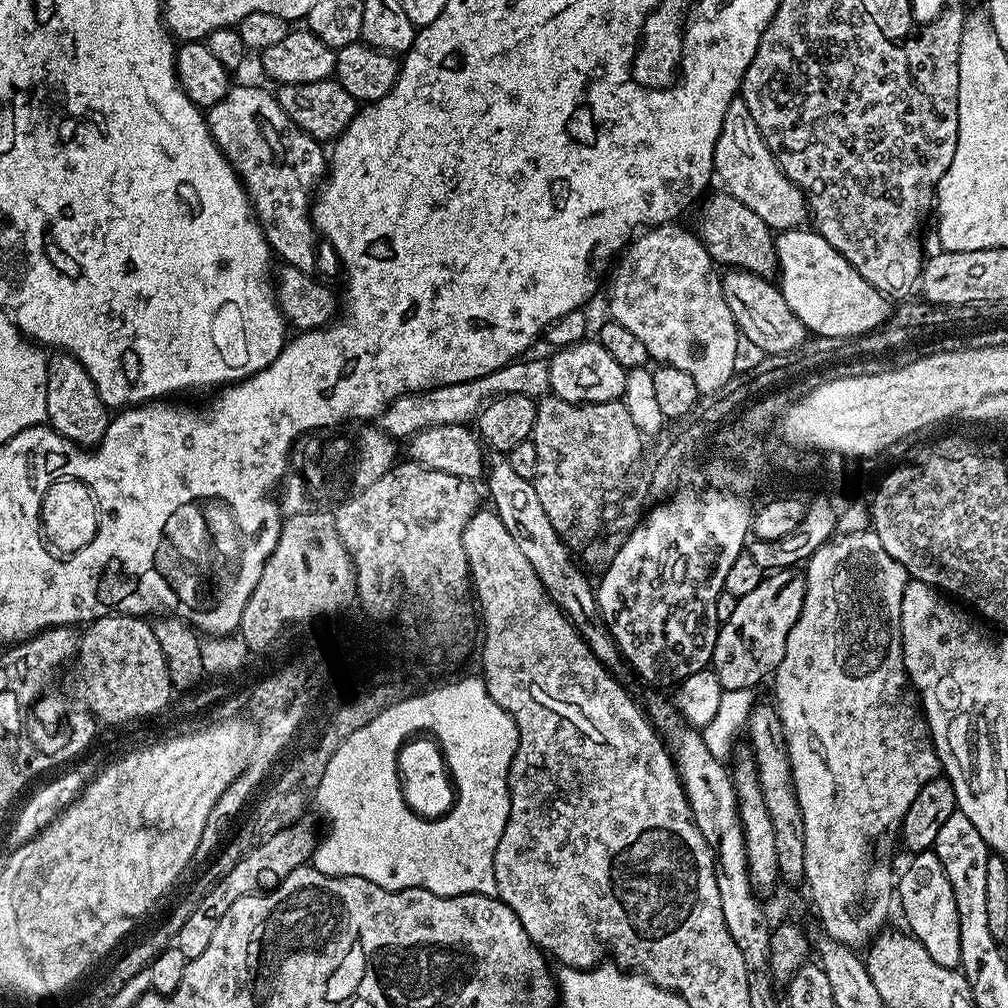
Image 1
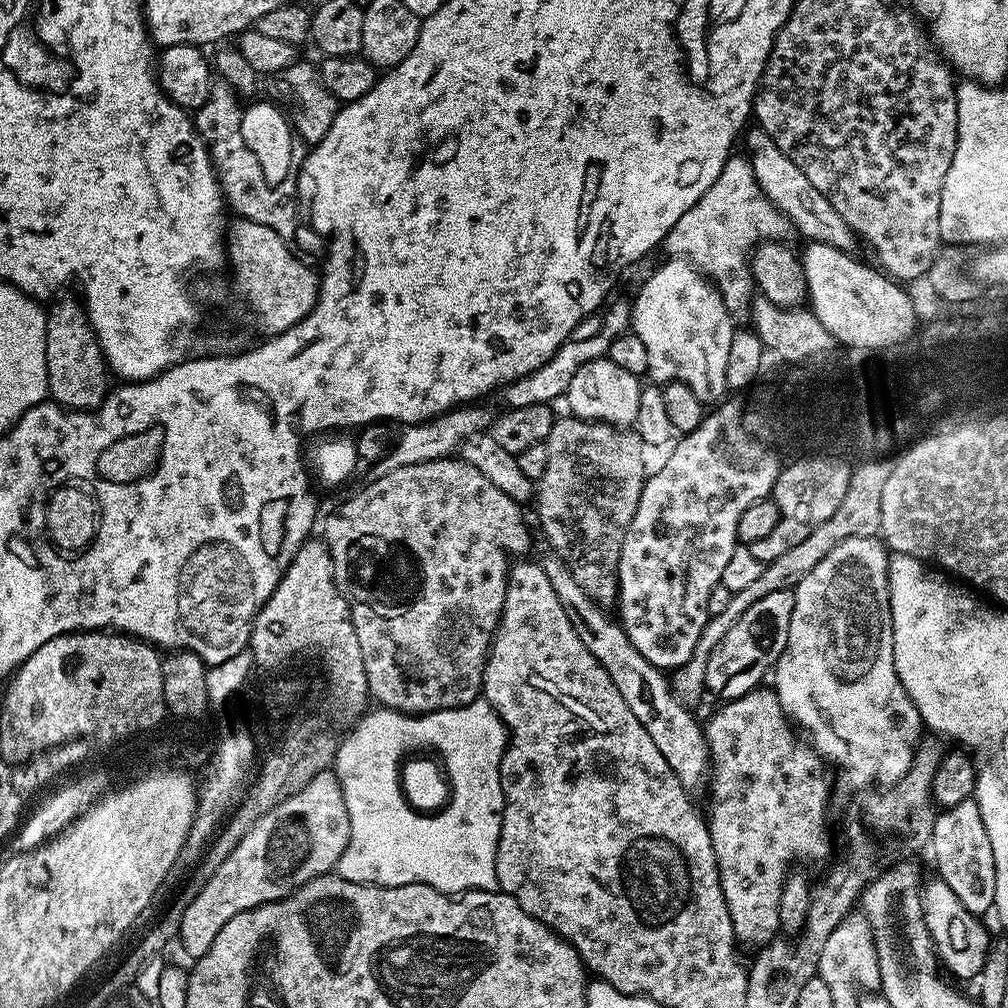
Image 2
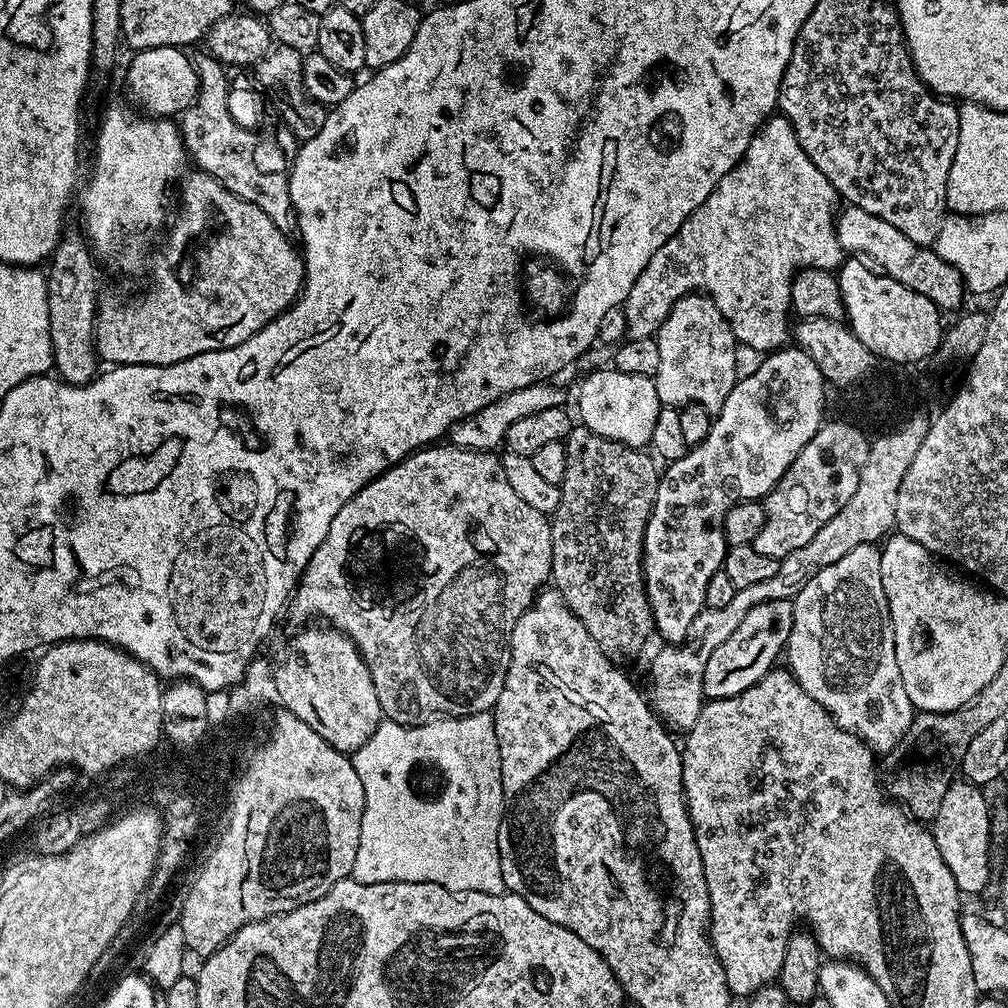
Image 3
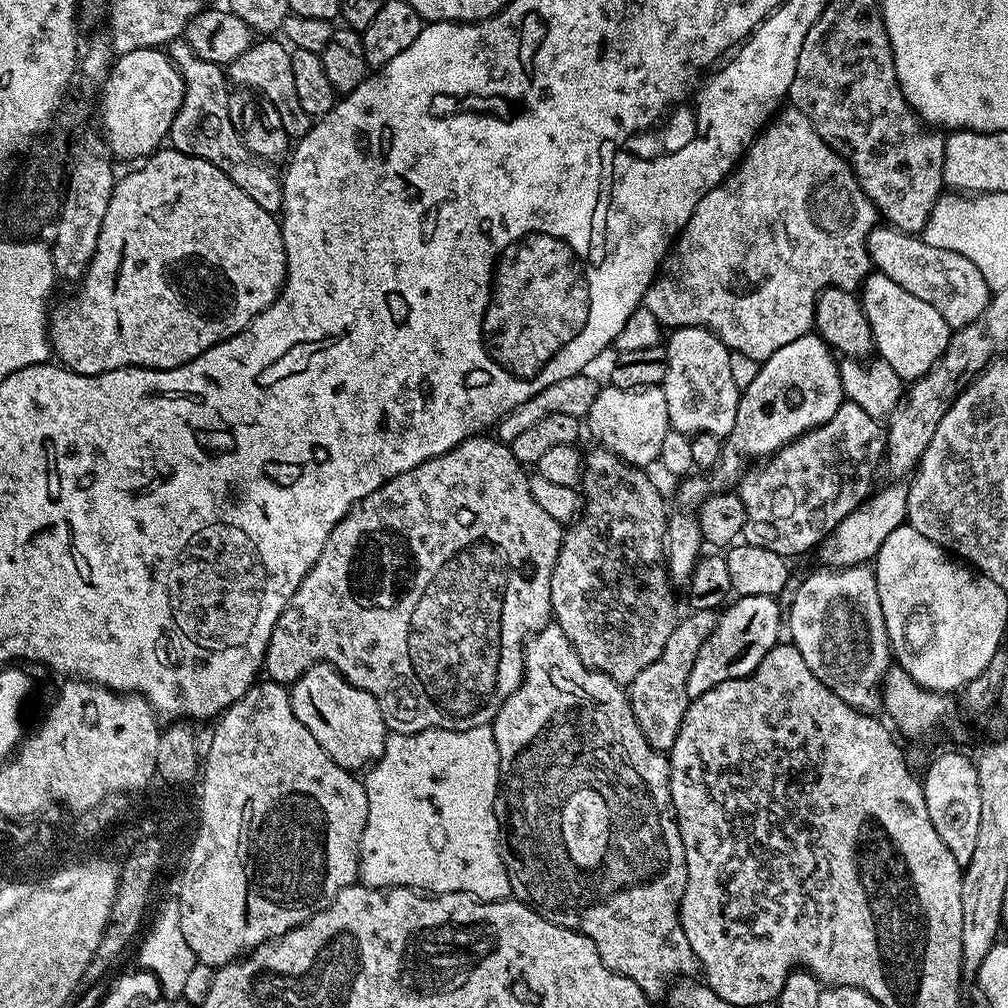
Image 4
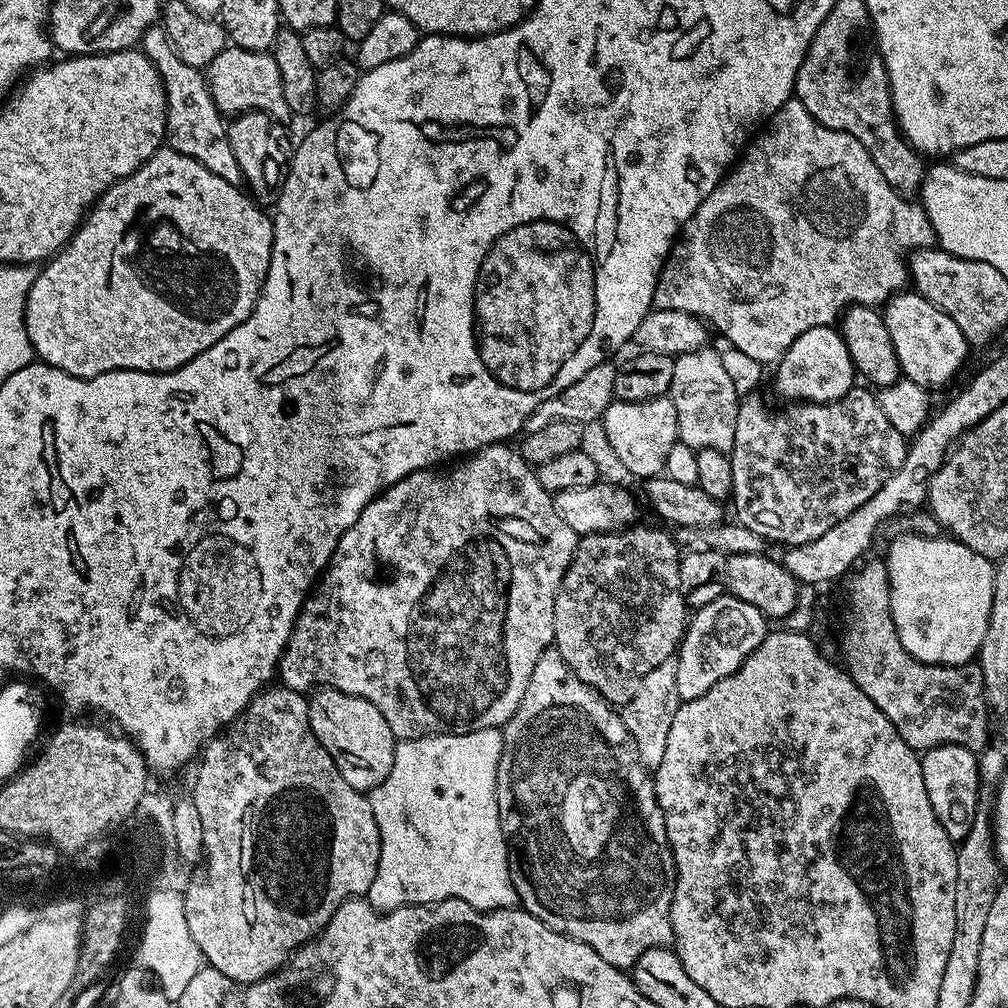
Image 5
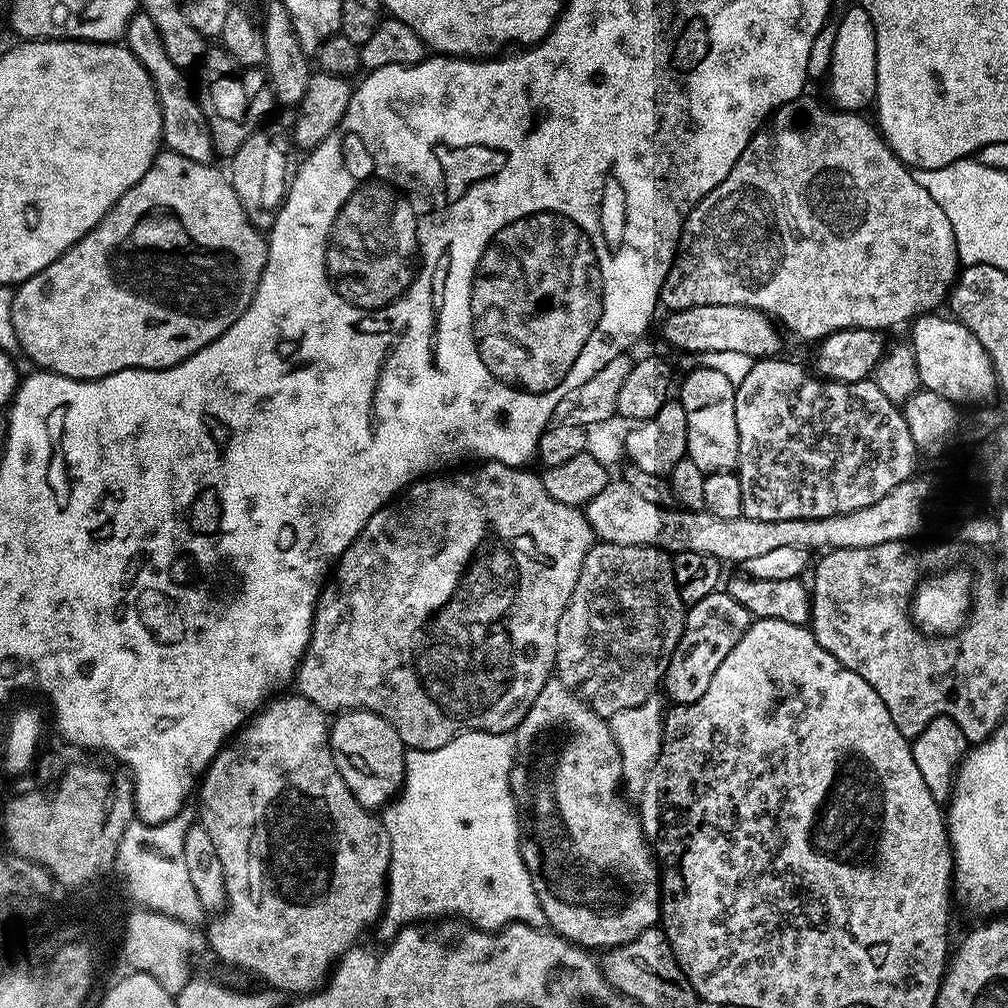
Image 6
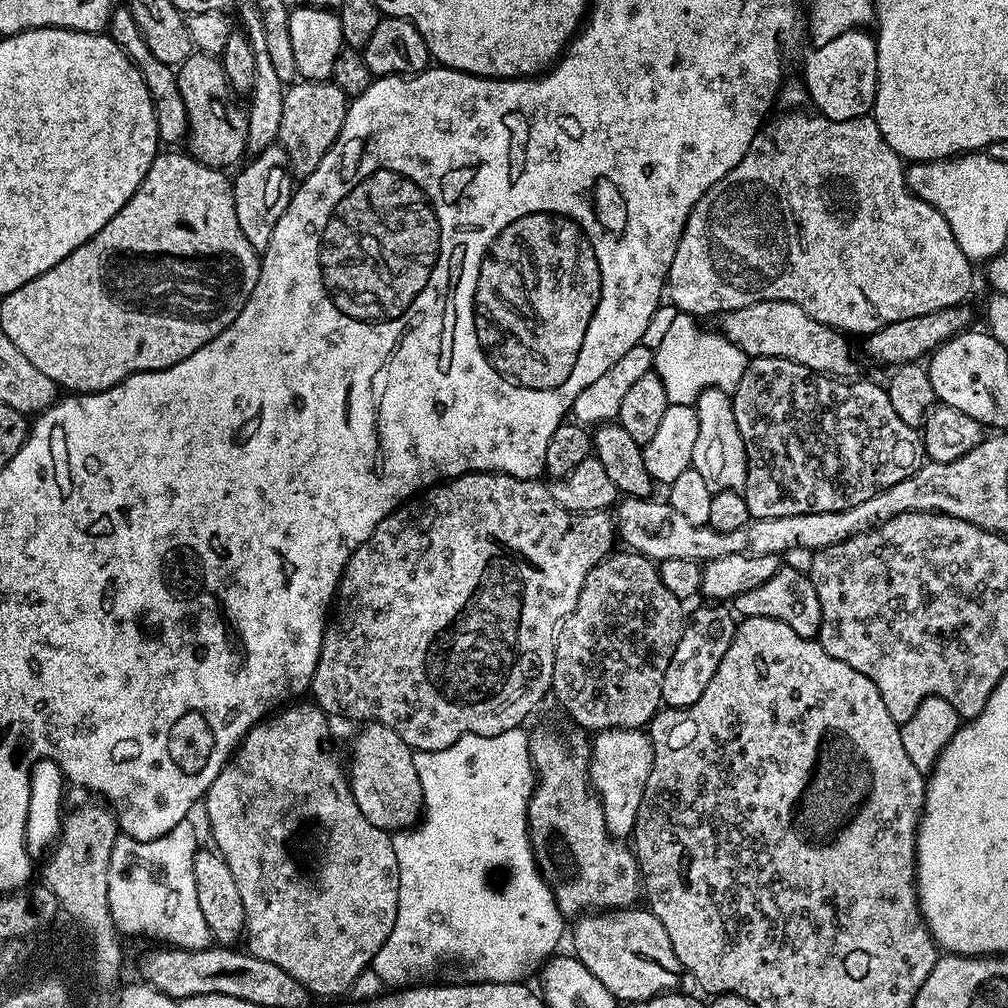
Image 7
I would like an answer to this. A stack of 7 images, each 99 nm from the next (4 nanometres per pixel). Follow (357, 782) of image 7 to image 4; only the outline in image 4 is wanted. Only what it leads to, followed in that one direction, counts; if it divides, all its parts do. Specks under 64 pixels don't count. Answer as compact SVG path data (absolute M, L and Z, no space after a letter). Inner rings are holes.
M323 662L310 666L310 670L303 672L295 684L291 685L290 695L294 718L298 718L298 722L302 722L306 730L310 730L310 734L314 734L318 746L322 746L322 750L326 750L326 754L330 754L330 758L334 758L338 766L342 766L347 772L355 773L360 770L356 768L367 769L379 760L384 752L384 742L390 735L388 727L384 725L382 710L378 702L374 702L374 698L366 694L366 690L358 690L358 686L341 676L334 666Z

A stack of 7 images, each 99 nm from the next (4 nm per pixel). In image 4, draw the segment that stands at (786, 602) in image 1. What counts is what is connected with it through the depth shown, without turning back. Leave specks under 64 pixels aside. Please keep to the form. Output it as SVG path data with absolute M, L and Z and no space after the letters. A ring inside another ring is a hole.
M742 596L733 599L717 615L716 625L710 638L702 642L702 650L698 650L698 658L694 658L694 666L690 666L690 678L686 678L686 694L689 698L706 694L706 690L714 690L714 686L722 682L730 682L734 678L746 678L756 669L758 662L762 662L762 658L766 658L768 651L781 639L782 608L780 612L780 602L775 596Z

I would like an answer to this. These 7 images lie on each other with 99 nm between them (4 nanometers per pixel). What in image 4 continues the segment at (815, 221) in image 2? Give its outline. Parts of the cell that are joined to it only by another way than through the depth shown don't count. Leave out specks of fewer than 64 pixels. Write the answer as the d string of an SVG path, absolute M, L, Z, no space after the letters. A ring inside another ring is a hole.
M891 226L873 228L867 246L875 271L898 282L898 286L914 294L914 298L930 302L930 306L942 314L949 329L972 324L974 318L978 318L978 314L982 314L982 310L986 310L992 301L994 292L988 287L986 278L982 278L982 270L978 270L970 258L954 254L954 250L938 250L938 246L930 246L919 235L901 232L899 228Z

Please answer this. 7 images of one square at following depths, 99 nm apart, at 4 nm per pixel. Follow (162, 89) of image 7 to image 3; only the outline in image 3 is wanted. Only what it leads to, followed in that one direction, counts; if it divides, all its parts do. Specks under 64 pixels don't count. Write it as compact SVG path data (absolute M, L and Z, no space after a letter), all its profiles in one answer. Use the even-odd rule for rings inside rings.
M207 54L195 57L198 74L198 94L194 102L179 117L180 136L184 139L184 151L191 163L201 172L213 176L230 194L238 194L246 202L258 206L279 228L287 229L293 223L292 199L288 189L290 160L284 152L268 140L264 148L256 141L257 133L251 128L238 126L230 118L228 109L229 81L224 81L225 65Z

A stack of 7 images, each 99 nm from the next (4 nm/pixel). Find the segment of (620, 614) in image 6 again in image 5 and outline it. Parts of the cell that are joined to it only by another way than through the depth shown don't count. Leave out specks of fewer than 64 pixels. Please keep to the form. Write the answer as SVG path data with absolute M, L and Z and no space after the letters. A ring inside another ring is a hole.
M640 522L633 527L625 528L622 532L599 532L579 537L574 550L574 558L562 578L562 586L558 590L554 602L554 634L556 635L554 647L560 651L562 658L566 658L570 670L574 670L574 674L578 674L578 678L582 678L582 682L586 682L586 686L598 690L598 694L602 694L602 698L606 698L608 703L613 706L623 706L626 702L630 702L630 698L634 698L634 694L638 694L638 686L642 686L642 678L646 678L646 674L650 674L650 670L654 670L654 666L662 666L662 662L675 657L680 639L684 636L684 629L690 619L689 609L685 605L685 594L679 589L682 548L674 539L673 533L671 536L670 533L663 532L663 530L668 530L660 528L647 528L643 522Z

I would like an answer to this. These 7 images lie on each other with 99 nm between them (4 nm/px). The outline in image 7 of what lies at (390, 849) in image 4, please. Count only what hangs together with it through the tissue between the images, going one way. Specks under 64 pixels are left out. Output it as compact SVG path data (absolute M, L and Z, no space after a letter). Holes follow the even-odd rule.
M519 727L514 730L502 730L502 734L493 736L470 734L458 738L458 742L446 746L446 750L415 753L414 770L418 770L418 782L422 782L424 811L419 823L392 836L394 854L398 854L398 914L394 918L394 930L390 930L386 942L382 942L382 950L374 954L370 965L371 971L376 971L376 976L382 983L392 984L388 986L404 986L415 981L412 979L419 972L432 972L439 964L461 964L462 967L468 968L469 974L472 975L469 977L476 982L486 984L520 982L525 979L524 975L532 967L535 969L541 961L551 957L559 949L556 947L559 946L563 936L565 939L566 917L557 906L548 883L542 878L528 837L528 803L532 797L532 788L536 785L536 769L532 767L528 749L529 733L524 731L523 727Z

